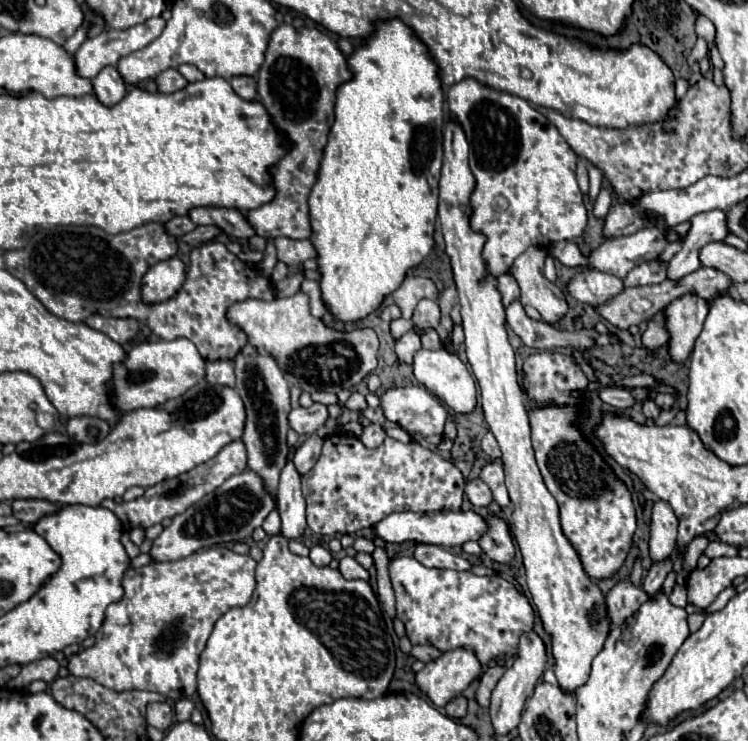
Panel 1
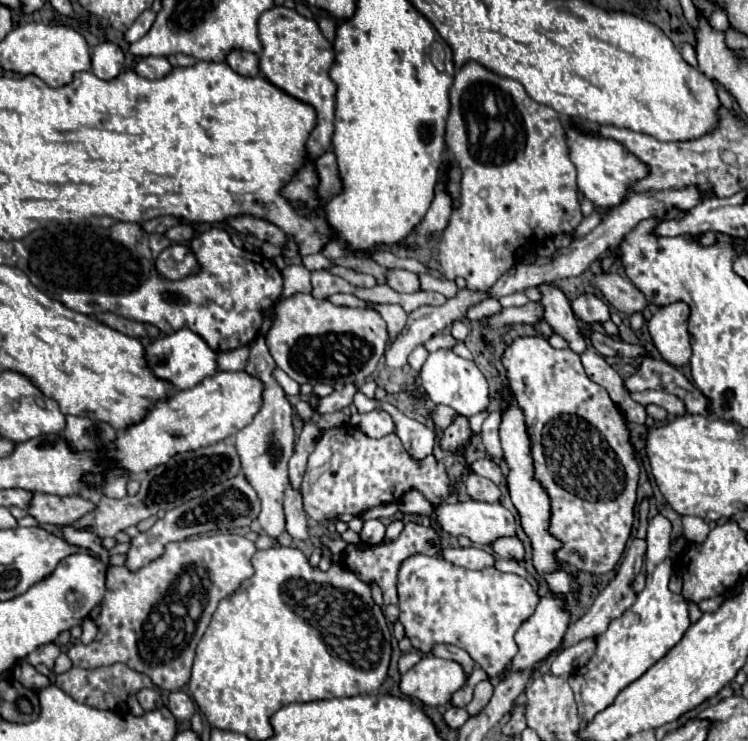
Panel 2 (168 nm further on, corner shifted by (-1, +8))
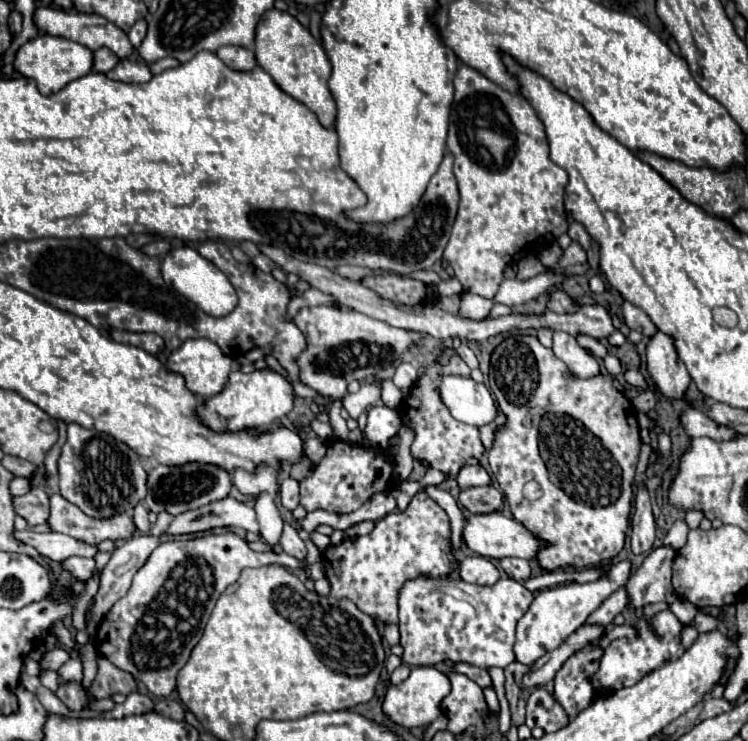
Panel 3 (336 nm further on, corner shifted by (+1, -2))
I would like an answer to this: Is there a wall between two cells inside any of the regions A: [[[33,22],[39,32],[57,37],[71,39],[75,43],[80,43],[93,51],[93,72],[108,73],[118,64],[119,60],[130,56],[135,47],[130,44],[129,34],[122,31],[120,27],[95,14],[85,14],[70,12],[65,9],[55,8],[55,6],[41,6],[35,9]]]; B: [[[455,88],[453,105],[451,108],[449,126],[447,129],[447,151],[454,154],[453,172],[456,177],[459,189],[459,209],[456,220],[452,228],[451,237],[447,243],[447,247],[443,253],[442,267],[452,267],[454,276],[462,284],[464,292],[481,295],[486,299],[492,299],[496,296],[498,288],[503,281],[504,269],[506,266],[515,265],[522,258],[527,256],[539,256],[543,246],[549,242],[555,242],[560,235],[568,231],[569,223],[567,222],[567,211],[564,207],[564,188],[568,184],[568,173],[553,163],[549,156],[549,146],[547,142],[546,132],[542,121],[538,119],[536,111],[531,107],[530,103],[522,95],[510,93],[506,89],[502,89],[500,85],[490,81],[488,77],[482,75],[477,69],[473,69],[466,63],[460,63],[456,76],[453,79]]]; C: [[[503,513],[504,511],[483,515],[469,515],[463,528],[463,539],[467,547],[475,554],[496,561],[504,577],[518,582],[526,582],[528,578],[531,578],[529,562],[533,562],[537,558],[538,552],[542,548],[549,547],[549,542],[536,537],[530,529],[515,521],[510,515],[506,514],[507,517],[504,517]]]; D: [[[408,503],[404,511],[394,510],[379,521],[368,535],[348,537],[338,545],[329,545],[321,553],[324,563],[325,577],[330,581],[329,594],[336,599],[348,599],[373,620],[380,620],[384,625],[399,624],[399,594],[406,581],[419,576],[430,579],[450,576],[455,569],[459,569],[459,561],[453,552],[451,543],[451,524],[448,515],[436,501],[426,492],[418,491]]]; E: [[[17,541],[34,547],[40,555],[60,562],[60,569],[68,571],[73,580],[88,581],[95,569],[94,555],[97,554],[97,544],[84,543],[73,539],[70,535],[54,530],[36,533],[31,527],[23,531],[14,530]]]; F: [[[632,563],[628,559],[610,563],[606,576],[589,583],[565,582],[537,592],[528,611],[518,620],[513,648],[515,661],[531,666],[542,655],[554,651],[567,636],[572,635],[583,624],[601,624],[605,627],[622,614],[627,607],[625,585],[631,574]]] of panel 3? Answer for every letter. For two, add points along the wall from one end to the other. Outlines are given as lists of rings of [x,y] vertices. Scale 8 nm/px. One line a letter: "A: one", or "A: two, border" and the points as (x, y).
A: two, border (93, 52), (100, 46), (107, 46), (119, 59)
B: one
C: two, border (496, 561), (506, 556), (516, 556), (529, 561)
D: one
E: two, border (92, 558), (73, 555), (64, 558), (60, 562)
F: two, border (624, 588), (619, 587), (610, 594), (585, 619), (585, 623)

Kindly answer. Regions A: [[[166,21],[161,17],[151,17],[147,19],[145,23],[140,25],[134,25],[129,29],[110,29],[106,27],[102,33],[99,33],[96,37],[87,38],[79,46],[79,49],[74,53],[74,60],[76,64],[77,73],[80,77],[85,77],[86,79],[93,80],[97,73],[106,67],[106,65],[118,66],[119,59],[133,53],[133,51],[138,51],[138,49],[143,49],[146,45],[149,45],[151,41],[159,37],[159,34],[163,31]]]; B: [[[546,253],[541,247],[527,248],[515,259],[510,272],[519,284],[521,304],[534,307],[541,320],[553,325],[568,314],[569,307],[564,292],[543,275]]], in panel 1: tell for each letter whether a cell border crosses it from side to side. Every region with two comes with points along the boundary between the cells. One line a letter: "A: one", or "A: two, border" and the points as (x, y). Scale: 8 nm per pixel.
A: one
B: one

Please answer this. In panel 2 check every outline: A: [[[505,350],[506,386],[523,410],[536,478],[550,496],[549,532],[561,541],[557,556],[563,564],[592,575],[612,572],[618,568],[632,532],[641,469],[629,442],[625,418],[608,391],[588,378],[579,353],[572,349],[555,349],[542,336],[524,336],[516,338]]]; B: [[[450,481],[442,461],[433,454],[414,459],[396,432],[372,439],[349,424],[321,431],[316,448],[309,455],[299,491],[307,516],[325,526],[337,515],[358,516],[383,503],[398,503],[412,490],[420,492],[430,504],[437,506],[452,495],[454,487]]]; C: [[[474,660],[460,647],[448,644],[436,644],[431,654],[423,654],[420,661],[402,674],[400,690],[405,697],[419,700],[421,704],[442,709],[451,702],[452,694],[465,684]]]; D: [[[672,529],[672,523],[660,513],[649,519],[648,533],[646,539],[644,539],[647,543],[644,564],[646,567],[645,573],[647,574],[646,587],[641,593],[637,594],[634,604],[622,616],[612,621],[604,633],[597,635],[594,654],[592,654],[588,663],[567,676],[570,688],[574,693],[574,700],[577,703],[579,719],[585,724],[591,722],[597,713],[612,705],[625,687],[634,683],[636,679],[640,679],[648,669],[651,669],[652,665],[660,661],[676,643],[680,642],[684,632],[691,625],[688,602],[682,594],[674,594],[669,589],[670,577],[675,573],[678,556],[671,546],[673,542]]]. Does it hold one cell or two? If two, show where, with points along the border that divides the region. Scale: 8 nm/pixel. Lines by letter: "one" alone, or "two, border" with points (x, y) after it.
A: one
B: one
C: two, border (431, 654), (455, 660), (466, 674)
D: one

